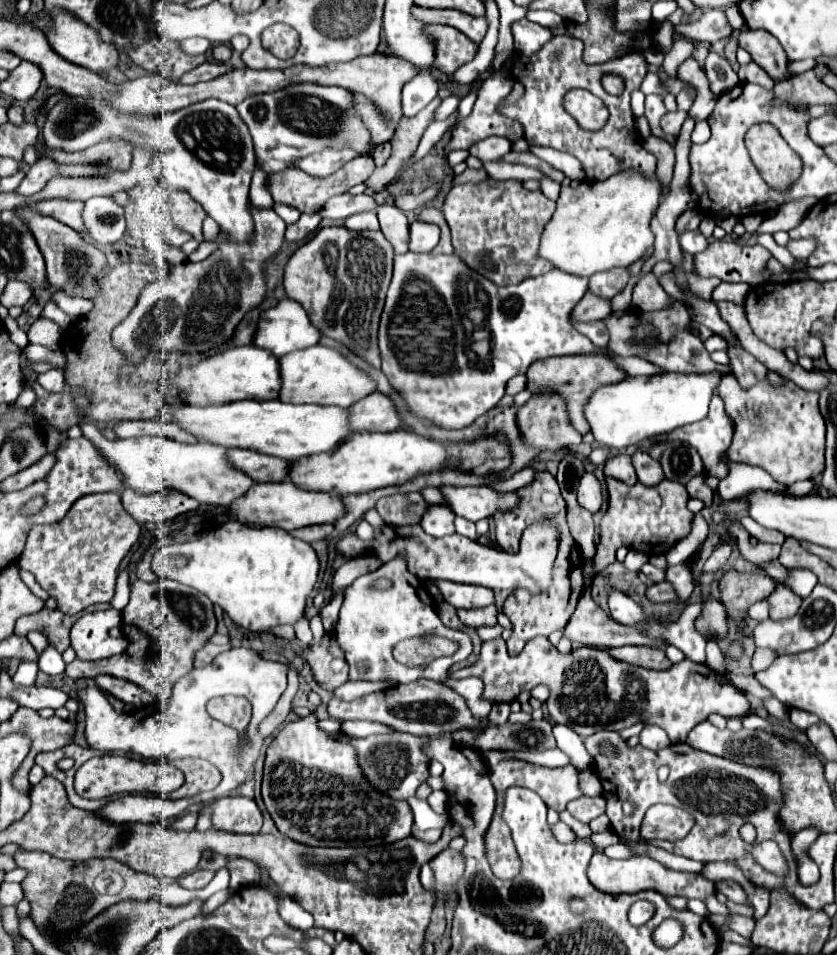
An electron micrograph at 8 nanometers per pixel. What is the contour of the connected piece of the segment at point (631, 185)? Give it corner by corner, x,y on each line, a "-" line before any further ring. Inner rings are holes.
625,169
607,181
583,181
575,189
561,184
557,211
553,221
549,221
543,231
539,255
551,261
557,269
577,277
591,277
613,267
629,267
631,263
639,261
649,247
653,247
655,235
651,231
651,219
659,207
661,193
663,185
655,177
643,175
639,169

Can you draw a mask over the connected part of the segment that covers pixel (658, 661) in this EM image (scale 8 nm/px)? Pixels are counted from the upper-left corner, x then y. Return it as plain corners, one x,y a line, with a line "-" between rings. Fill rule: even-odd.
625,645
625,647
609,649
609,655
617,661
623,661
623,663
629,663
629,665
635,665
635,667
655,669
655,671
665,671
665,669
671,667
663,649
655,649
655,647

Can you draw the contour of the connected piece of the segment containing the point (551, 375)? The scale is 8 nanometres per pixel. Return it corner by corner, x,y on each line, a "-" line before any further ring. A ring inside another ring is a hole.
587,353
587,355
567,355
567,357
547,357
541,361
535,361
529,369
527,369
527,389
531,393
537,391
557,391
567,399
567,407
569,407
569,417
571,423
575,425
575,429
585,435
591,431
583,409
587,405
587,401
591,399
591,395
603,387
603,385
613,385
619,383
627,377
627,373
609,357
603,353

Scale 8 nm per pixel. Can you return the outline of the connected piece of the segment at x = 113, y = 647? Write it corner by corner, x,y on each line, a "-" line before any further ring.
93,611
85,613
85,617
77,619
70,631
70,645
76,656
85,661
97,661
105,657
113,657
127,647
127,639
113,639
109,631
121,625
121,611

